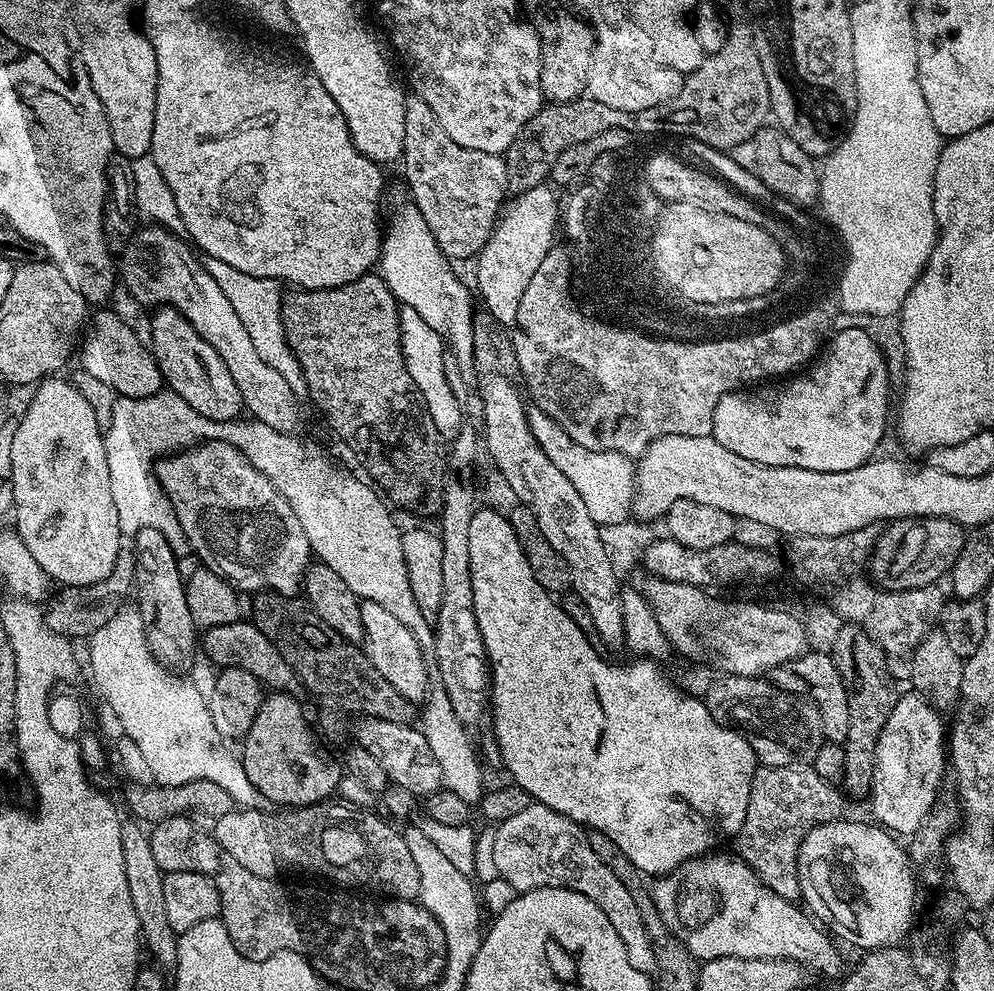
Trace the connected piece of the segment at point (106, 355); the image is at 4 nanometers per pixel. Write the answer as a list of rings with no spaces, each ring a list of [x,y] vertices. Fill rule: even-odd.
[[[111,310],[98,313],[93,320],[91,317],[82,336],[82,347],[78,352],[78,360],[79,356],[81,362],[84,363],[81,364],[83,371],[94,374],[94,378],[106,382],[106,386],[110,386],[117,397],[146,398],[148,395],[159,392],[162,388],[162,377],[149,345],[140,342],[125,322],[122,322],[120,317]]]

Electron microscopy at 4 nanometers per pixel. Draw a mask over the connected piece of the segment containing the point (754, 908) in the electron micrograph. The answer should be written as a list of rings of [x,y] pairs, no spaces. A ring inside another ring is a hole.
[[[720,851],[682,862],[673,872],[667,872],[651,885],[654,906],[658,906],[662,922],[666,922],[666,926],[683,942],[686,950],[690,950],[690,954],[700,962],[714,958],[796,960],[813,973],[838,975],[840,952],[836,949],[837,941],[823,927],[818,926],[817,921],[799,903],[767,888],[756,871],[740,859],[739,855],[727,856]]]

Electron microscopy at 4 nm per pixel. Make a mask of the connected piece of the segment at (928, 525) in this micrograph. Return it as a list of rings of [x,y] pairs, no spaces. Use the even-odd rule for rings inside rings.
[[[926,516],[891,521],[883,529],[879,545],[872,552],[870,576],[881,588],[901,592],[943,581],[951,573],[964,545],[966,532],[953,520]]]

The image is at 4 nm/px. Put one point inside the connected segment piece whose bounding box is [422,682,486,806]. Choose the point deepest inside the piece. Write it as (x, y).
(450, 740)

